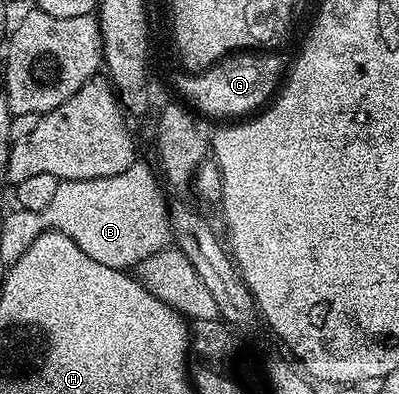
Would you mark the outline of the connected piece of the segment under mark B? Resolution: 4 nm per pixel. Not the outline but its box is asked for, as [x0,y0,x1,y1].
[61,161,172,271]

